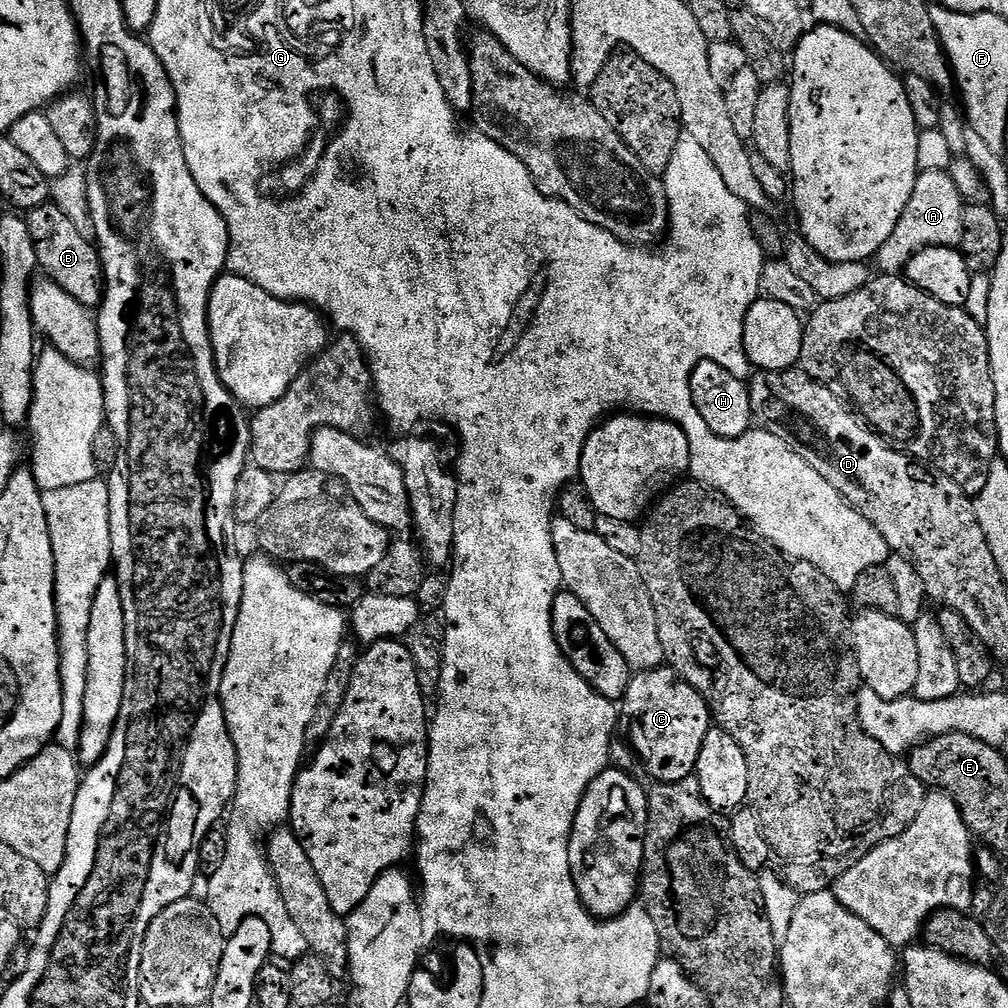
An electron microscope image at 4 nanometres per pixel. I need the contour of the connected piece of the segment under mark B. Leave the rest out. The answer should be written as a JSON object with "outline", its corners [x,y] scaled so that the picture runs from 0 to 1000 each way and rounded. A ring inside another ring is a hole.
{"outline":[[[54,201],[43,202],[37,206],[29,206],[26,217],[30,224],[30,236],[34,236],[34,248],[39,269],[47,277],[52,278],[69,296],[77,296],[83,306],[98,307],[103,299],[103,262],[99,258],[99,247],[87,234],[81,233],[73,220],[58,208]]]}

